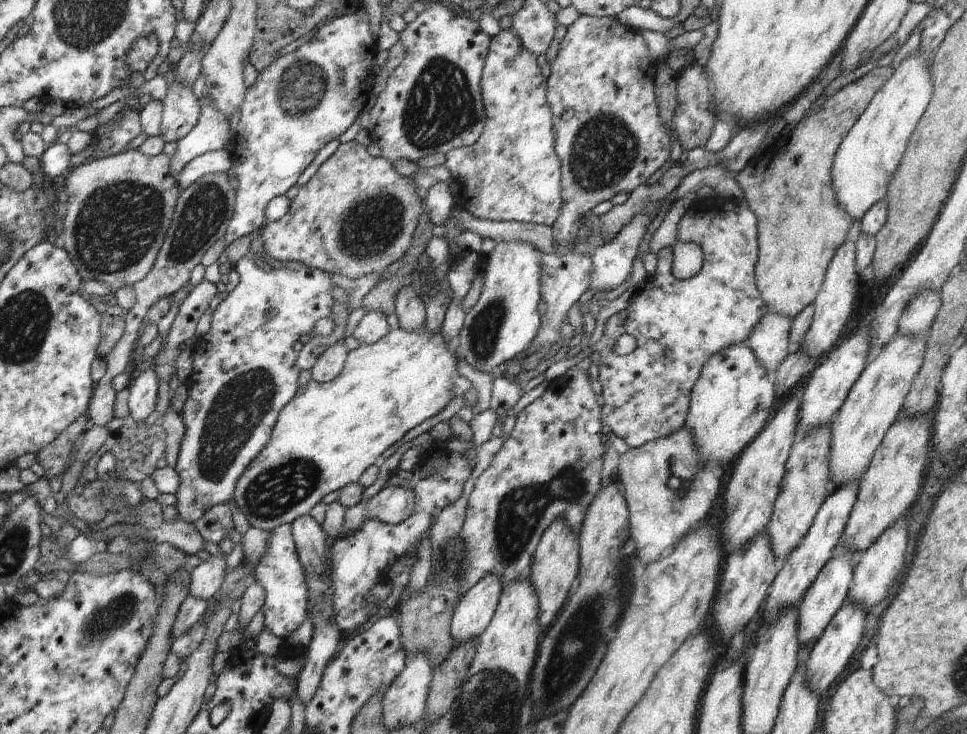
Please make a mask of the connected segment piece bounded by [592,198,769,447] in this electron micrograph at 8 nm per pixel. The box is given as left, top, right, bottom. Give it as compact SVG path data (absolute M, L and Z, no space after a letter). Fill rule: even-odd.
M714 198L716 202L695 202L689 207L677 228L678 242L696 243L703 252L700 272L689 279L680 280L672 274L673 246L657 253L657 268L654 276L641 285L636 300L626 308L613 314L603 325L592 343L598 352L598 380L602 385L604 404L601 405L601 422L606 422L611 436L624 441L627 446L639 447L670 436L685 425L689 412L692 388L702 372L702 366L726 346L744 342L752 329L769 311L762 300L762 293L755 283L755 268L758 260L757 218L745 200L733 201ZM630 334L636 338L636 348L627 355L618 355L612 347L618 336Z

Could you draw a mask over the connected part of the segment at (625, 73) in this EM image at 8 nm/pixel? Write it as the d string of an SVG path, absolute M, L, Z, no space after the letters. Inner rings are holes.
M580 15L576 22L568 27L566 35L560 42L559 52L556 59L551 63L551 74L546 81L546 98L553 116L554 148L561 162L560 186L562 188L562 210L560 210L560 216L558 216L552 226L554 244L556 244L556 248L558 248L558 252L556 252L557 255L564 256L564 254L573 251L578 238L580 218L582 218L586 212L591 212L592 208L602 202L606 202L606 200L610 200L618 193L630 194L635 188L638 188L638 186L648 184L671 163L672 140L670 140L670 136L666 133L668 130L666 130L666 127L662 124L662 120L660 120L660 111L658 110L656 95L654 94L654 88L657 87L657 84L655 82L656 78L652 61L653 63L656 62L655 59L656 58L651 57L648 44L646 44L643 36L630 27L625 27L616 17Z

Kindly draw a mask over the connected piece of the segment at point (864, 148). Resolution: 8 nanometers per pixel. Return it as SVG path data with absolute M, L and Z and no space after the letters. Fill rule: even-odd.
M915 51L894 69L888 82L872 98L858 122L848 131L836 151L832 167L832 190L838 206L860 220L869 208L885 200L888 184L904 158L908 140L932 100L930 61Z

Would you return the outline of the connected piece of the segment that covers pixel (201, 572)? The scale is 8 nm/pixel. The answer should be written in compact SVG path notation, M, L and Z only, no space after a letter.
M226 554L223 556L210 555L208 560L202 561L191 569L188 596L206 600L206 602L215 598L227 575L226 557Z

